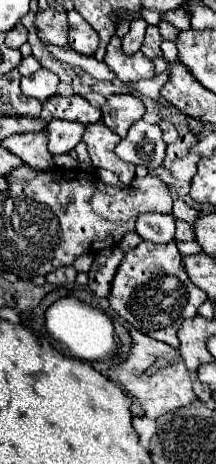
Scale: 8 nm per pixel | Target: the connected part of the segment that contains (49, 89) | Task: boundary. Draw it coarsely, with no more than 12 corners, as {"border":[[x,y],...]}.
{"border":[[47,69],[21,79],[21,91],[41,103],[55,95],[59,77]]}

